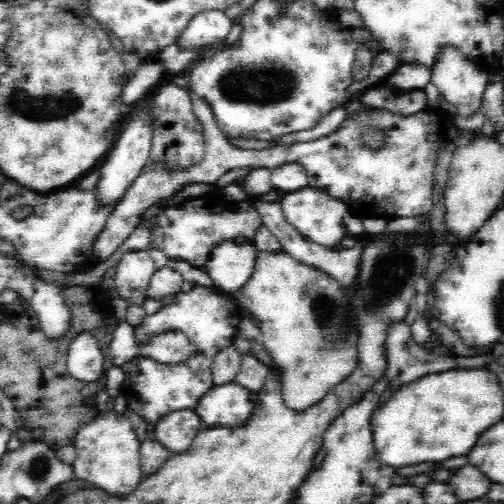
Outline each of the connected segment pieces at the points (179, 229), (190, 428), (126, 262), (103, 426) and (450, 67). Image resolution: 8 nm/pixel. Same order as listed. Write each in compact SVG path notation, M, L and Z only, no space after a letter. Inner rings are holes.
M186 202L172 204L159 210L154 216L152 224L152 236L150 236L150 246L160 249L169 259L176 258L203 268L206 260L209 260L213 249L232 238L241 239L254 238L258 228L263 226L261 221L260 205L259 210L254 206L242 210L232 210L232 212L210 212L204 208L188 208Z
M186 409L162 416L155 424L154 436L164 448L176 454L186 452L203 427L201 416Z
M147 250L124 253L116 267L115 289L130 304L144 306L150 280L157 270Z
M106 412L82 424L75 436L74 446L76 458L73 462L73 474L93 487L114 494L124 496L134 492L140 482L139 456L141 442L134 433L134 428L128 416Z
M443 47L430 74L439 94L456 106L456 115L468 118L481 110L488 74L464 60L454 47Z

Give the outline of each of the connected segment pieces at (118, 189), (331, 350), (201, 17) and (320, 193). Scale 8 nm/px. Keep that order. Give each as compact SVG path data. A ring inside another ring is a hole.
M148 108L142 110L140 114L136 114L130 124L126 126L126 130L118 136L116 144L108 150L104 160L98 167L100 169L100 178L96 184L97 200L100 204L107 205L111 201L119 202L123 198L126 189L138 178L144 167L148 166L150 156L151 139L154 133L152 128L152 120L150 120L150 112Z
M257 250L253 276L232 294L238 304L255 316L262 331L262 344L279 370L283 401L296 412L321 402L332 386L341 383L358 368L360 325L352 312L352 297L326 272L294 260L288 253Z
M220 9L198 12L176 40L180 47L205 47L224 42L235 23Z
M306 186L296 192L284 193L279 203L285 219L292 224L295 230L320 246L334 249L344 237L349 236L342 223L342 218L348 211L346 204L338 198L332 198L322 188Z

